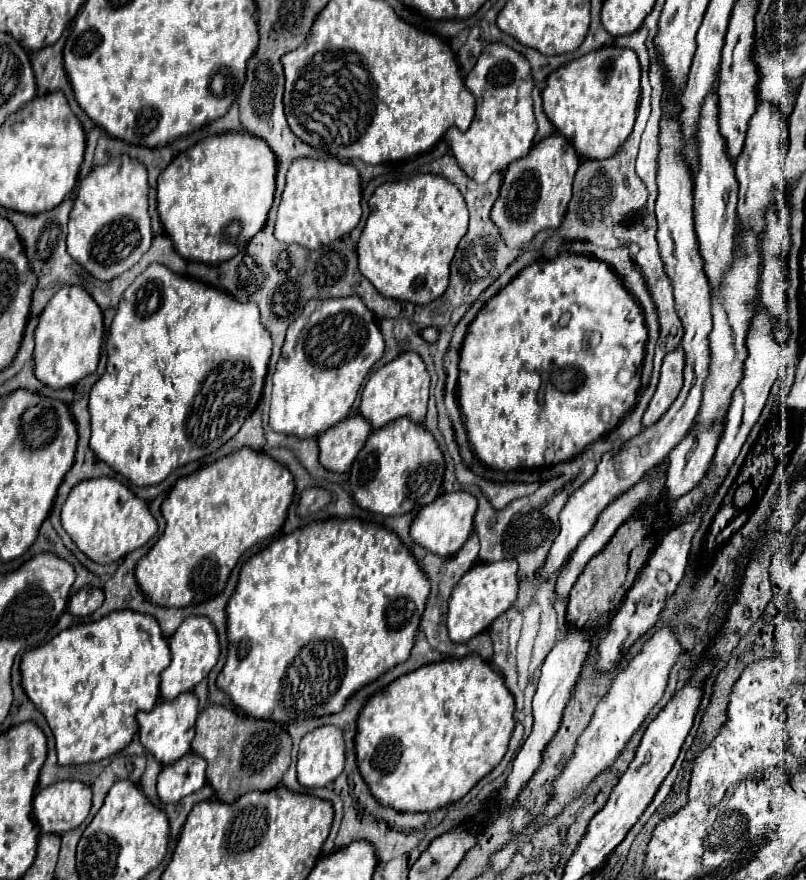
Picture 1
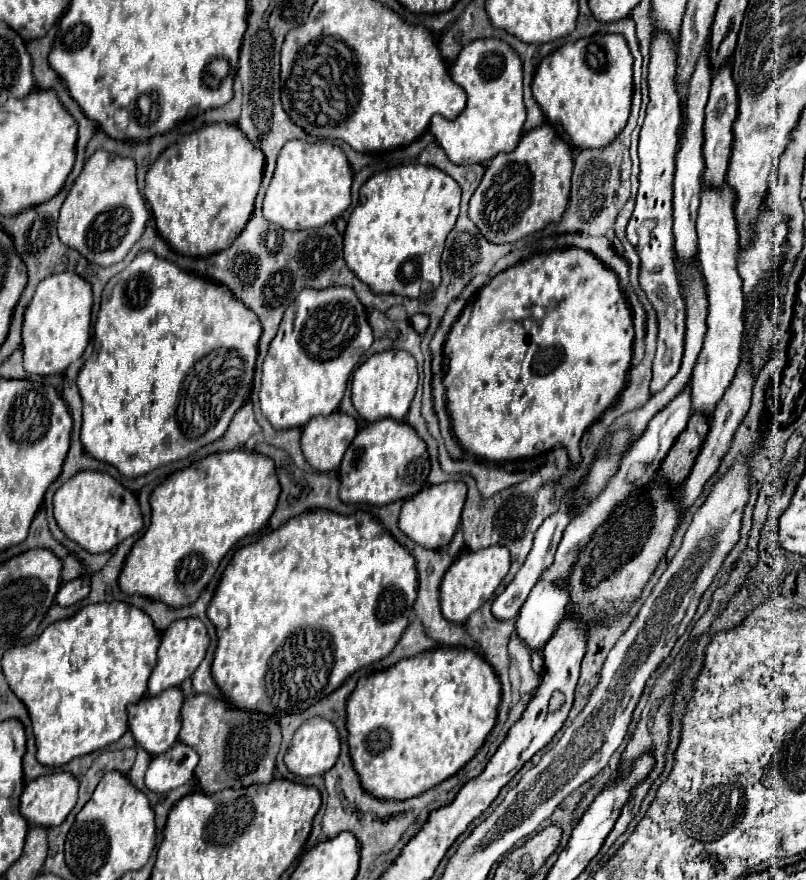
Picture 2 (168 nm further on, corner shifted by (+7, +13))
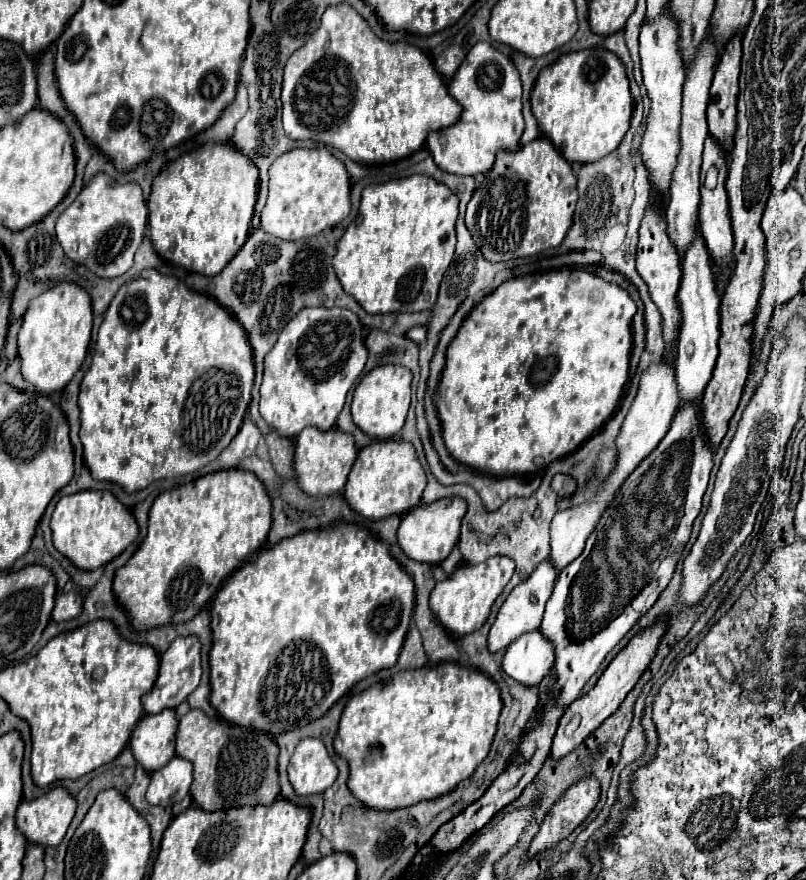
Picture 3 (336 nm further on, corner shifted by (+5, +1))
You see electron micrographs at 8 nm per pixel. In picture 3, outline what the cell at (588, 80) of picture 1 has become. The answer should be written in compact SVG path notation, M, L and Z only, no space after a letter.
M602 48L568 52L542 68L530 102L546 138L566 160L578 164L596 162L612 152L622 142L634 108L622 62Z

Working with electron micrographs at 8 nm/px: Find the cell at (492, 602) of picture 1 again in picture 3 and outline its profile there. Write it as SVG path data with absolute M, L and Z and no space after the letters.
M490 556L486 562L470 566L462 564L446 580L438 582L430 594L430 610L440 626L456 636L466 636L476 632L488 618L494 600L502 594L504 586L514 574L514 562L506 556Z

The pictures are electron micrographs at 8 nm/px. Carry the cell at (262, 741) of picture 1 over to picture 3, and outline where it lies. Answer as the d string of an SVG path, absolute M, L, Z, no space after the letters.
M190 710L178 722L176 754L186 758L188 762L192 762L194 780L190 786L190 796L202 810L216 812L216 810L230 810L230 808L242 808L242 806L260 806L260 804L270 806L276 800L276 796L280 794L278 770L276 770L278 746L264 732L234 726L224 720L212 720L202 710Z

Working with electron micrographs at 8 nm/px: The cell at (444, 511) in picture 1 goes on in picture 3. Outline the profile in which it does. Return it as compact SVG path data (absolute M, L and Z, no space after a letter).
M456 496L442 498L432 504L420 504L402 518L400 528L398 528L398 544L404 550L404 554L410 556L412 560L438 564L446 560L446 556L456 546L458 536L460 536L460 522L464 514L466 514L466 502Z

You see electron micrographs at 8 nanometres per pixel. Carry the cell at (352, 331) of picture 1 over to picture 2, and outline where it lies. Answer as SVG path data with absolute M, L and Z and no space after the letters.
M332 286L326 290L304 288L296 300L286 308L282 324L276 338L270 342L268 356L262 366L262 390L260 406L268 422L282 428L302 428L314 416L328 416L338 410L340 400L346 392L348 378L362 358L362 354L372 346L372 328L368 324L366 308L360 304L358 296L348 286Z

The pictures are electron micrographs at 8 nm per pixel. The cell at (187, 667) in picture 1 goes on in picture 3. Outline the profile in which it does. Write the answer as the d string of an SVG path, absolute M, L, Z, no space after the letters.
M186 636L182 640L174 640L174 644L170 644L170 648L160 656L160 674L158 674L158 680L154 682L152 692L142 696L144 710L148 714L156 714L166 708L176 708L194 692L194 688L200 682L200 676L202 676L200 644L198 644L196 636Z

